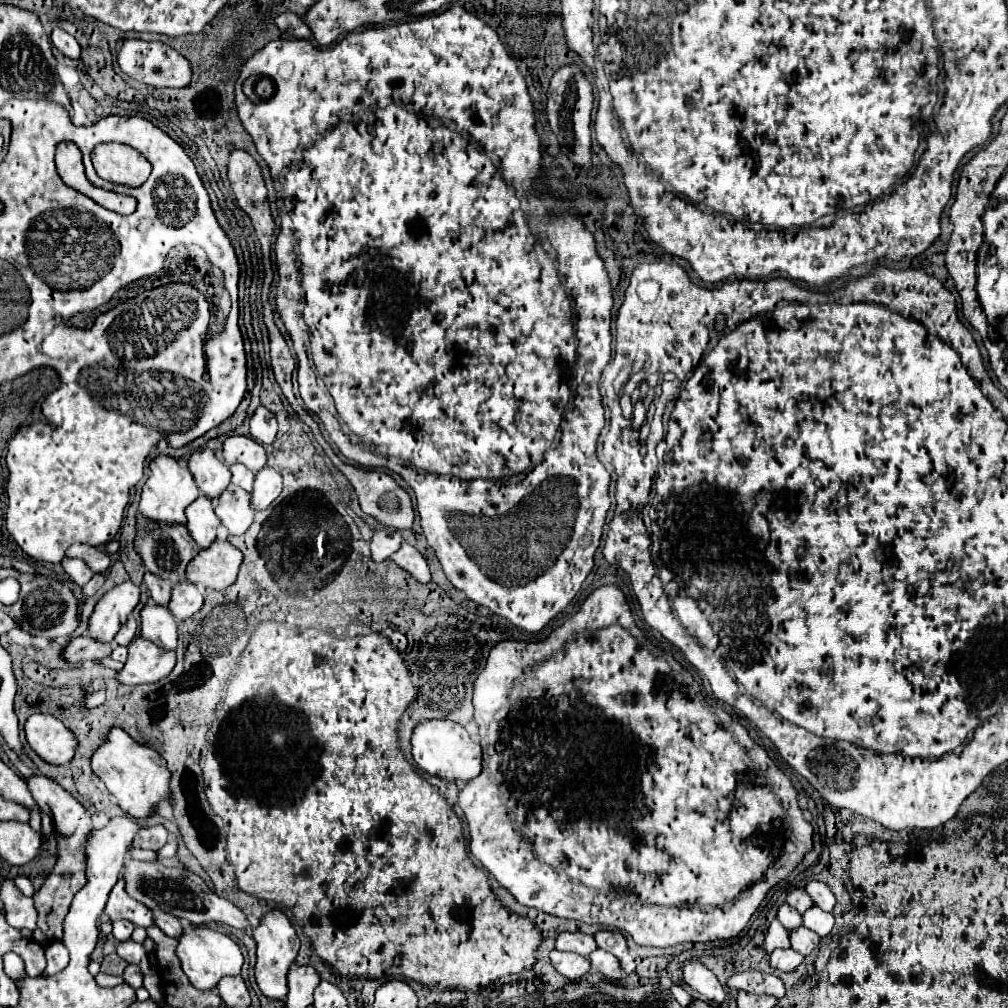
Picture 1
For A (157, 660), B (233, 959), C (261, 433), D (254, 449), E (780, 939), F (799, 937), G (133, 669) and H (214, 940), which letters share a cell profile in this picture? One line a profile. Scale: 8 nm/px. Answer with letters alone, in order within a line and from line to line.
A G
B H
C
D
E
F

